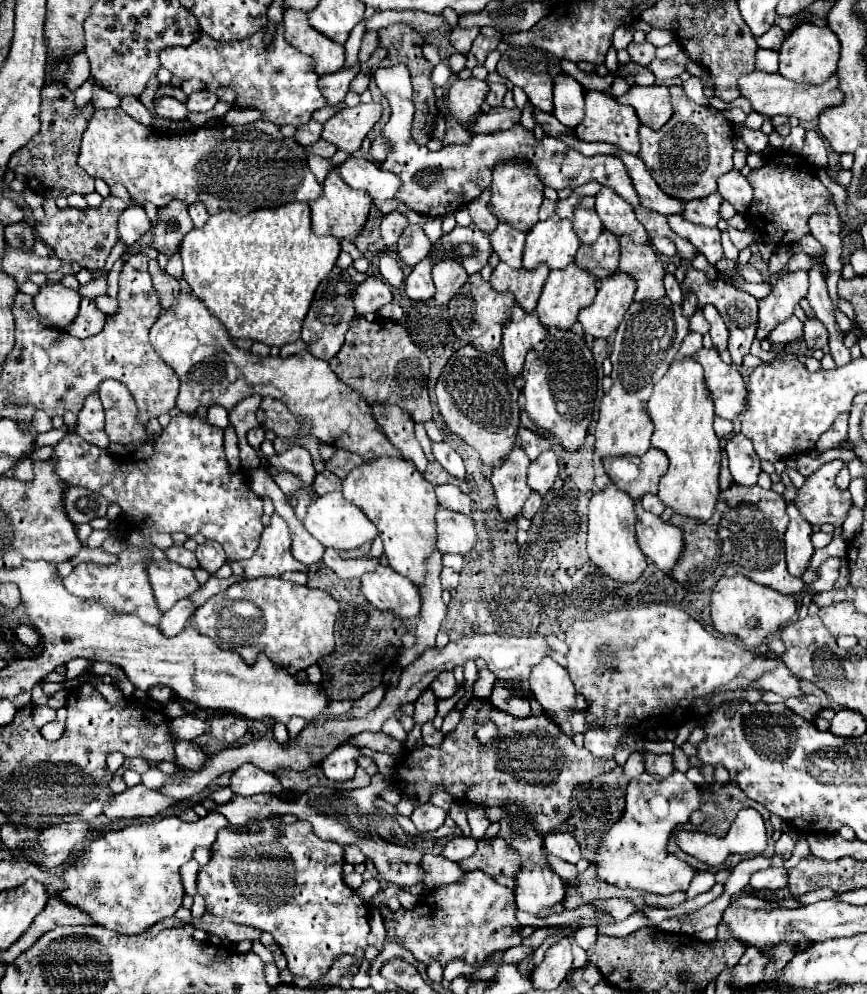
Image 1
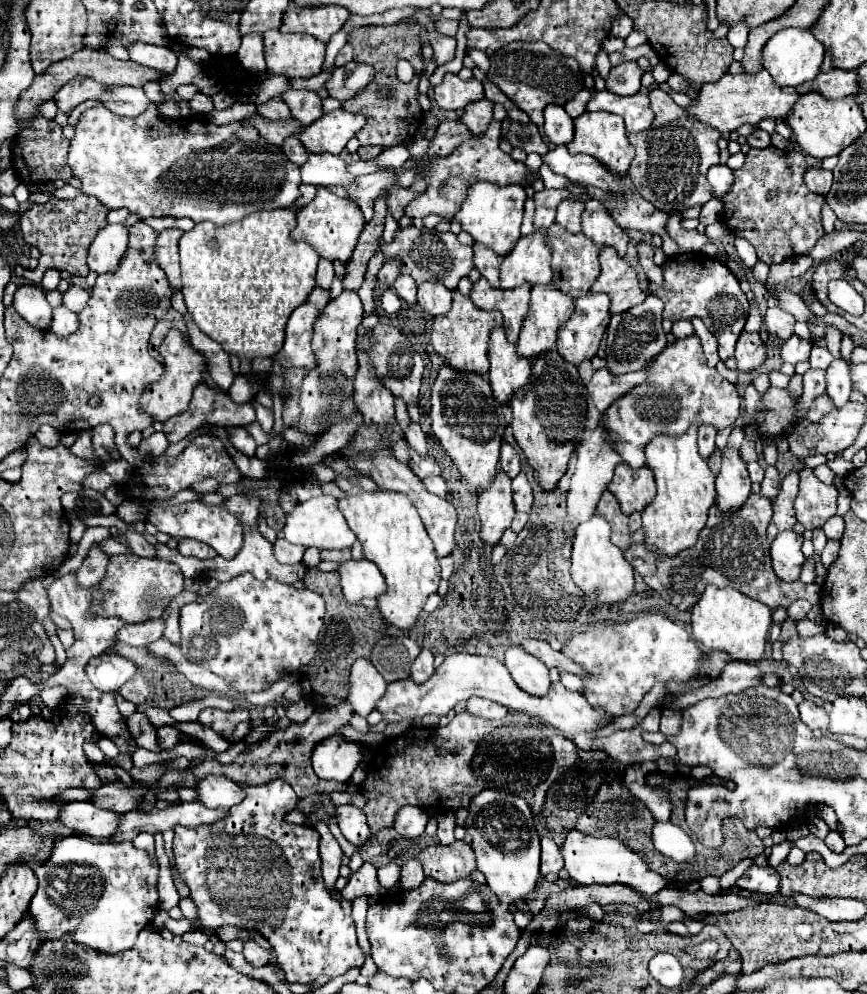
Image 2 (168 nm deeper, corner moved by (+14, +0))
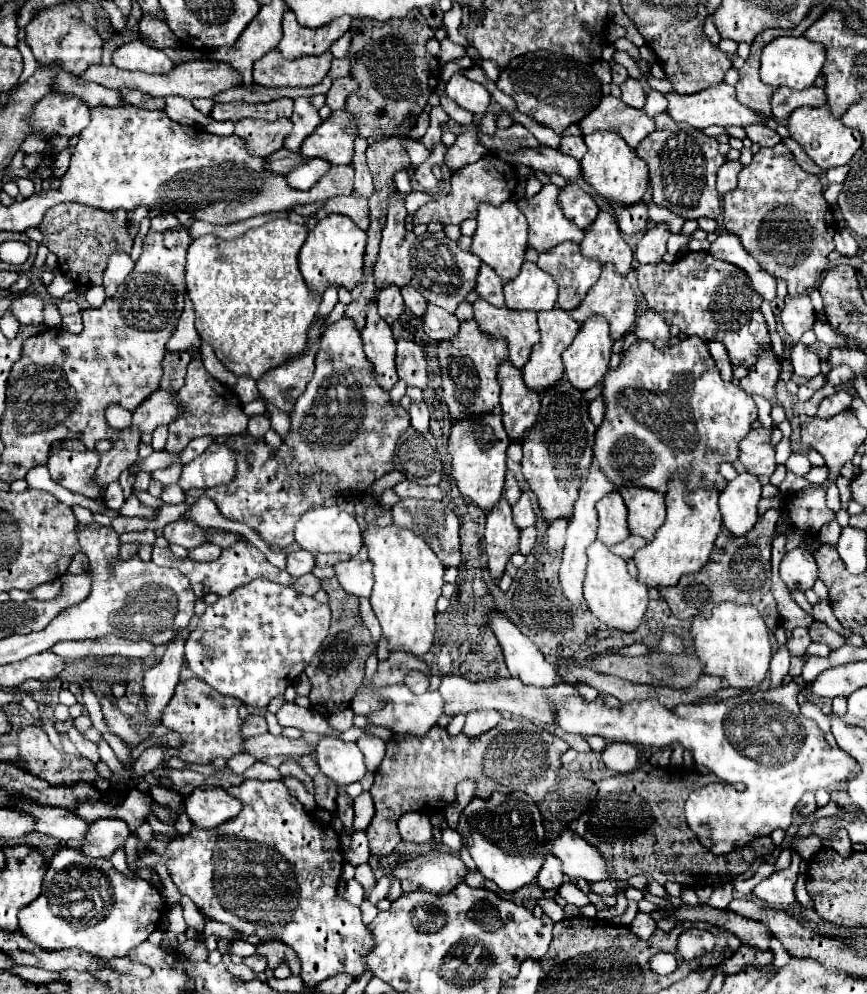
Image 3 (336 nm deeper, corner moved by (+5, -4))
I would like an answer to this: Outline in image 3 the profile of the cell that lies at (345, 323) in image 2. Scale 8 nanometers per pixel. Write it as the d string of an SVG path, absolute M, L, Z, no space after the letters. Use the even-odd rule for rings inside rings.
M343 317L329 325L321 337L315 357L315 375L291 411L291 429L281 445L273 449L263 439L255 439L249 433L229 437L227 445L237 455L235 479L227 485L209 487L205 493L219 507L221 515L249 525L267 545L289 547L293 543L293 527L307 509L321 507L331 497L359 499L377 479L387 471L393 471L391 455L407 427L407 411L401 405L393 405L389 393L377 385L371 361L363 353L361 335L355 329L355 323Z

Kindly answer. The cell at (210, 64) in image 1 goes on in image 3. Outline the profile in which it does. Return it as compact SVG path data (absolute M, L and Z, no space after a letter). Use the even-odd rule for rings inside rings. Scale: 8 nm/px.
M135 39L119 47L113 53L111 63L119 69L135 69L145 73L167 73L173 69L171 59L163 51L143 45L141 39Z

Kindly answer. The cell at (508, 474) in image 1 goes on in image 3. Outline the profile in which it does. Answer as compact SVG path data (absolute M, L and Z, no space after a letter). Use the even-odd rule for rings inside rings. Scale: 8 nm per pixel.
M501 499L491 513L487 513L485 551L489 557L491 577L501 579L511 555L519 551L519 529L513 527L511 507L505 499Z

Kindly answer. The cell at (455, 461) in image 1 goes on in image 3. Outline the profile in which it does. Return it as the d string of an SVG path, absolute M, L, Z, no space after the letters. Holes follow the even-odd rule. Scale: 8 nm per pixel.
M411 401L409 415L411 415L411 425L417 431L425 433L429 429L429 409L427 409L425 401Z

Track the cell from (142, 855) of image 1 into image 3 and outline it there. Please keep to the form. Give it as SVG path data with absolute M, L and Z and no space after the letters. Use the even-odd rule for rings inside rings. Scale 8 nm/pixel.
M65 847L53 855L49 861L47 875L43 879L41 895L19 911L19 931L39 945L43 951L67 951L67 949L83 949L91 955L111 959L111 957L125 957L129 949L143 943L161 923L165 915L165 901L161 893L151 887L143 879L131 881L129 877L121 875L119 871L111 869L105 859L91 859L77 849Z

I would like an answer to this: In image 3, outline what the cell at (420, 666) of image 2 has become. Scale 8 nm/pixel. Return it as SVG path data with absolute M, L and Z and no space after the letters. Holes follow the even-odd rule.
M411 671L407 677L405 677L405 685L413 691L413 693L425 693L427 687L429 687L429 679L431 675L425 675L425 673L419 673L419 671Z

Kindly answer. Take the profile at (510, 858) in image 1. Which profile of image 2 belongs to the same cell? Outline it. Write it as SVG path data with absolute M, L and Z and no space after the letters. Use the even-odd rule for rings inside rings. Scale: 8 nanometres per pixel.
M454 841L452 845L432 845L426 847L418 857L424 863L426 877L438 879L442 883L452 883L460 877L470 877L476 871L476 855L470 843Z

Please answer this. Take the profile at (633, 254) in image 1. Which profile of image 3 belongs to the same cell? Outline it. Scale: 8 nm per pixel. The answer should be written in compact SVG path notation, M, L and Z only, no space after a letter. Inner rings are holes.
M603 265L603 273L599 277L599 281L589 289L587 297L581 301L581 305L577 309L571 311L571 317L579 323L579 327L583 327L583 323L591 317L591 315L601 315L609 321L609 329L611 329L611 339L617 341L623 335L627 335L637 319L637 297L629 285L629 281L623 275L615 275L615 267L611 265Z

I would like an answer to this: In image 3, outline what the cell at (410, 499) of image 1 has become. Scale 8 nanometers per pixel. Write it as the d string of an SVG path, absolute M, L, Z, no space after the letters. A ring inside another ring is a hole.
M367 527L363 533L369 559L375 563L375 585L371 593L373 611L381 623L389 651L405 651L415 657L429 653L435 637L435 603L441 595L445 567L431 547L415 533L401 527Z

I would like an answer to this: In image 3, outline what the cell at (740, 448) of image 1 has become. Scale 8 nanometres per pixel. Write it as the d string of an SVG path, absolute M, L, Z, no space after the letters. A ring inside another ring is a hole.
M741 473L729 481L719 495L719 509L723 513L723 525L735 537L745 535L757 523L757 503L761 499L761 483L751 473Z

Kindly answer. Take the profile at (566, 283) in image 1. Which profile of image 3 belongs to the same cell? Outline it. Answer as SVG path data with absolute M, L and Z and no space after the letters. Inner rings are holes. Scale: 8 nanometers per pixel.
M559 307L551 309L551 311L539 311L537 315L537 321L539 321L539 333L541 333L541 339L539 343L533 347L531 351L531 359L529 363L523 367L523 381L525 385L531 389L531 391L537 391L537 393L543 393L551 387L555 387L561 379L563 379L563 363L561 363L561 353L571 345L571 341L575 339L577 331L579 331L579 325L571 319L571 315Z

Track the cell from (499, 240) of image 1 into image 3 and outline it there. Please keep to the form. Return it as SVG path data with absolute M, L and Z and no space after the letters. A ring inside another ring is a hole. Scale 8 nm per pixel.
M485 263L481 265L475 291L477 291L479 297L483 297L485 301L489 301L491 305L503 307L503 281Z

